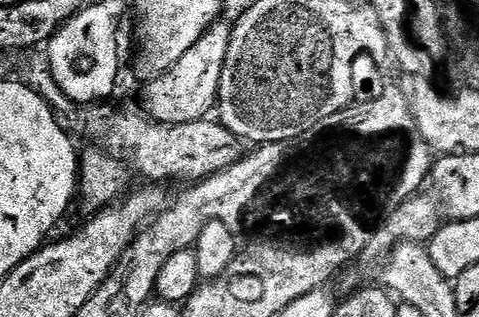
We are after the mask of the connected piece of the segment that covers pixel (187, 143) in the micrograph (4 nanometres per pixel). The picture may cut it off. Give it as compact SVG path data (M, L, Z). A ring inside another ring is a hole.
M45 58L34 59L27 65L24 82L53 109L55 115L67 124L75 123L80 134L95 139L98 142L95 144L109 149L132 167L134 165L133 170L152 183L165 183L168 179L197 183L236 164L246 153L243 140L216 119L207 117L168 124L156 122L139 108L73 103L62 92L60 85L56 85L56 77L52 77L52 69Z

